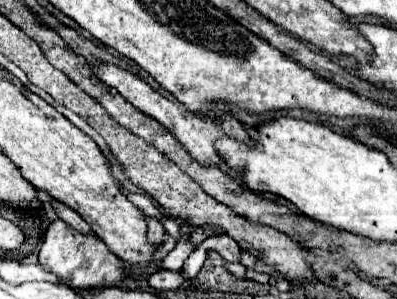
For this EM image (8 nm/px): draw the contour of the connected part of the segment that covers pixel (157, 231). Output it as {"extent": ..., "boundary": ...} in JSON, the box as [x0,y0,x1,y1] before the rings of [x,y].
{"extent":[143,214,165,246],"boundary":[[[143,214],[143,220],[147,224],[147,240],[151,242],[151,246],[161,246],[165,242],[165,228],[163,228],[163,222],[155,216],[149,216],[149,214]]]}

